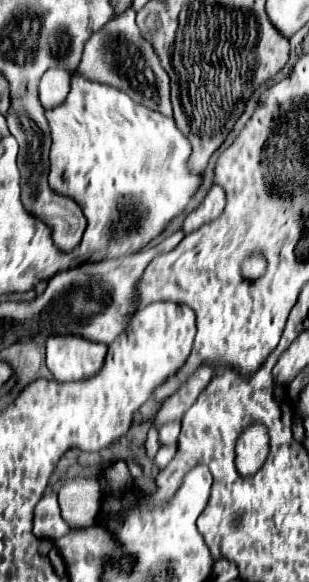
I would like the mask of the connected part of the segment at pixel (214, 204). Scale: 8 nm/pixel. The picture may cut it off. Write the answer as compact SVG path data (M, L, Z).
M212 186L206 194L206 198L200 202L200 206L196 210L192 210L186 218L184 218L184 224L182 224L182 232L192 232L196 228L200 228L202 224L206 222L212 222L220 216L220 212L224 210L224 190L220 186Z

